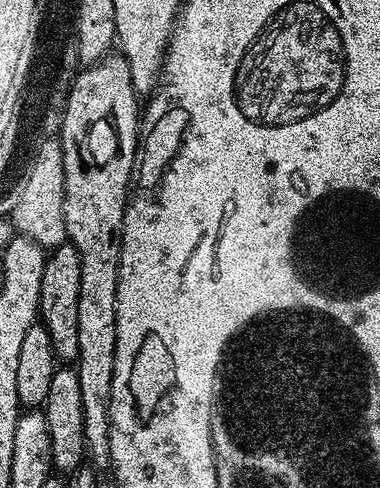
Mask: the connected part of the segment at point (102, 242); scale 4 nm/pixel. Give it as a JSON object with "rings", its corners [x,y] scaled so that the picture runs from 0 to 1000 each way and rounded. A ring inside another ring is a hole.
{"rings":[[[276,111],[263,117],[247,131],[213,137],[200,154],[192,158],[189,168],[179,180],[176,205],[171,209],[168,238],[161,242],[158,273],[153,285],[158,289],[163,311],[163,340],[168,342],[168,455],[174,459],[174,480],[179,482],[176,498],[192,500],[205,512],[205,529],[211,531],[211,584],[205,586],[205,725],[195,740],[200,764],[205,766],[205,787],[216,791],[216,848],[221,850],[221,914],[226,920],[229,941],[237,945],[239,957],[253,963],[263,959],[282,961],[289,953],[289,873],[292,865],[284,861],[284,826],[289,824],[289,791],[300,783],[300,701],[305,699],[305,588],[311,586],[311,545],[316,543],[316,480],[326,473],[326,422],[337,416],[337,395],[347,375],[347,357],[353,338],[363,326],[363,213],[358,221],[358,203],[363,191],[353,168],[342,160],[342,139],[332,127],[332,119],[313,111]]]}

